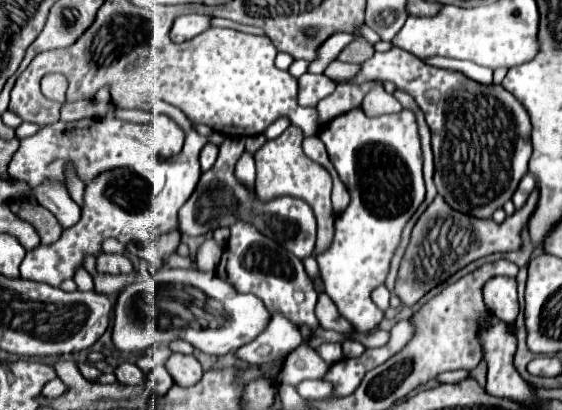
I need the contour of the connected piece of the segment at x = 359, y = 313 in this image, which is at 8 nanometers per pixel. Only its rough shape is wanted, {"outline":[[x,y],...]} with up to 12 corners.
{"outline":[[407,109],[325,123],[349,195],[315,255],[359,333],[383,319],[403,227],[425,199]]}

